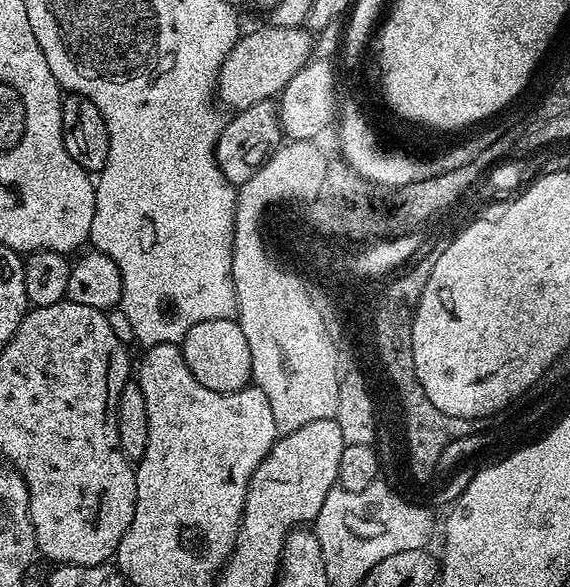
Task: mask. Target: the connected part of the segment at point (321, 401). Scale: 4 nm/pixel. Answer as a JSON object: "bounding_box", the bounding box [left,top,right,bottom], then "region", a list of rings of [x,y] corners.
{"bounding_box":[232,140,340,436],"region":[[[288,140],[263,163],[258,169],[252,172],[252,175],[239,187],[236,196],[236,223],[234,224],[234,244],[232,245],[232,279],[234,280],[234,288],[236,289],[236,314],[242,332],[248,341],[250,348],[250,356],[252,357],[252,377],[251,381],[262,388],[262,392],[266,392],[266,400],[270,400],[270,412],[274,412],[274,424],[276,425],[277,435],[283,436],[294,432],[298,428],[302,428],[302,424],[314,424],[314,420],[326,420],[327,418],[335,418],[338,412],[338,388],[340,387],[340,378],[336,374],[336,355],[338,349],[334,347],[333,341],[328,340],[328,335],[324,333],[324,325],[316,314],[316,310],[309,305],[308,298],[305,297],[304,290],[301,290],[300,282],[295,277],[291,277],[289,273],[281,273],[281,270],[275,269],[273,265],[269,265],[268,258],[265,258],[264,250],[261,249],[260,238],[257,237],[257,218],[260,218],[261,206],[269,202],[269,199],[288,198],[289,195],[311,195],[316,193],[316,188],[320,186],[321,179],[324,178],[324,161],[321,159],[320,153],[317,153],[313,145],[307,145],[303,140]]]}

